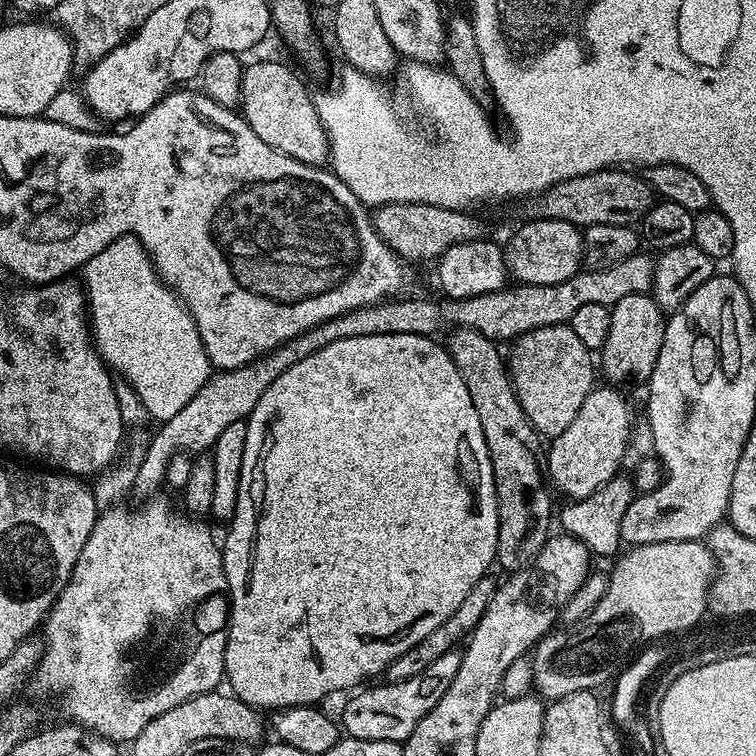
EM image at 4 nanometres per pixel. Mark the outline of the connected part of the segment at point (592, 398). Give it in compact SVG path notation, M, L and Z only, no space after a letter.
M616 386L608 388L593 387L590 394L586 394L586 402L582 402L574 422L562 430L562 434L551 437L549 446L546 448L546 472L551 483L556 483L555 491L568 496L569 501L581 500L590 494L594 494L606 482L610 482L621 471L620 463L624 460L624 455L628 452L628 439L632 436L632 412L628 409L628 400L623 396L621 389Z

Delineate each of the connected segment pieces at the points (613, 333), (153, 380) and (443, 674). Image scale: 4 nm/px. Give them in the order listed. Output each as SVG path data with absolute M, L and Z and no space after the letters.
M630 294L630 298L622 298L611 309L610 334L606 334L604 347L599 349L599 363L604 363L604 372L613 385L624 386L627 380L647 381L662 350L666 313L648 294Z
M131 234L120 236L106 250L94 254L82 265L82 291L86 297L86 316L90 321L90 335L96 353L117 377L132 387L140 404L156 419L163 422L174 418L198 390L208 381L210 365L198 326L183 300L164 283L152 264L148 251L138 237Z
M453 650L442 654L442 658L430 662L430 666L426 666L426 670L422 670L422 674L414 674L414 678L406 678L402 682L383 682L384 684L378 685L377 688L365 687L360 690L365 690L365 692L357 691L352 694L357 694L357 696L349 695L347 697L347 699L349 698L348 705L344 708L343 731L354 740L394 740L397 742L407 740L408 735L414 730L414 726L418 726L418 722L422 722L422 718L426 718L426 714L430 714L430 710L434 710L434 706L438 706L438 698L442 698L442 694L446 694L446 686L450 686L450 682L454 682L454 674L458 674L460 658L461 653Z

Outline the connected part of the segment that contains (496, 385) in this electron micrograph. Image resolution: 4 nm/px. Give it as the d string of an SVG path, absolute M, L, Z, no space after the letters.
M460 326L453 332L456 333L446 340L446 347L452 355L452 361L464 375L466 390L470 390L474 410L478 410L478 422L482 422L482 434L492 459L498 506L495 563L501 564L505 573L519 572L535 560L554 528L553 493L546 483L546 472L542 467L542 437L526 418L518 402L505 357L503 360L496 349L499 348L497 341L486 338L473 328Z

